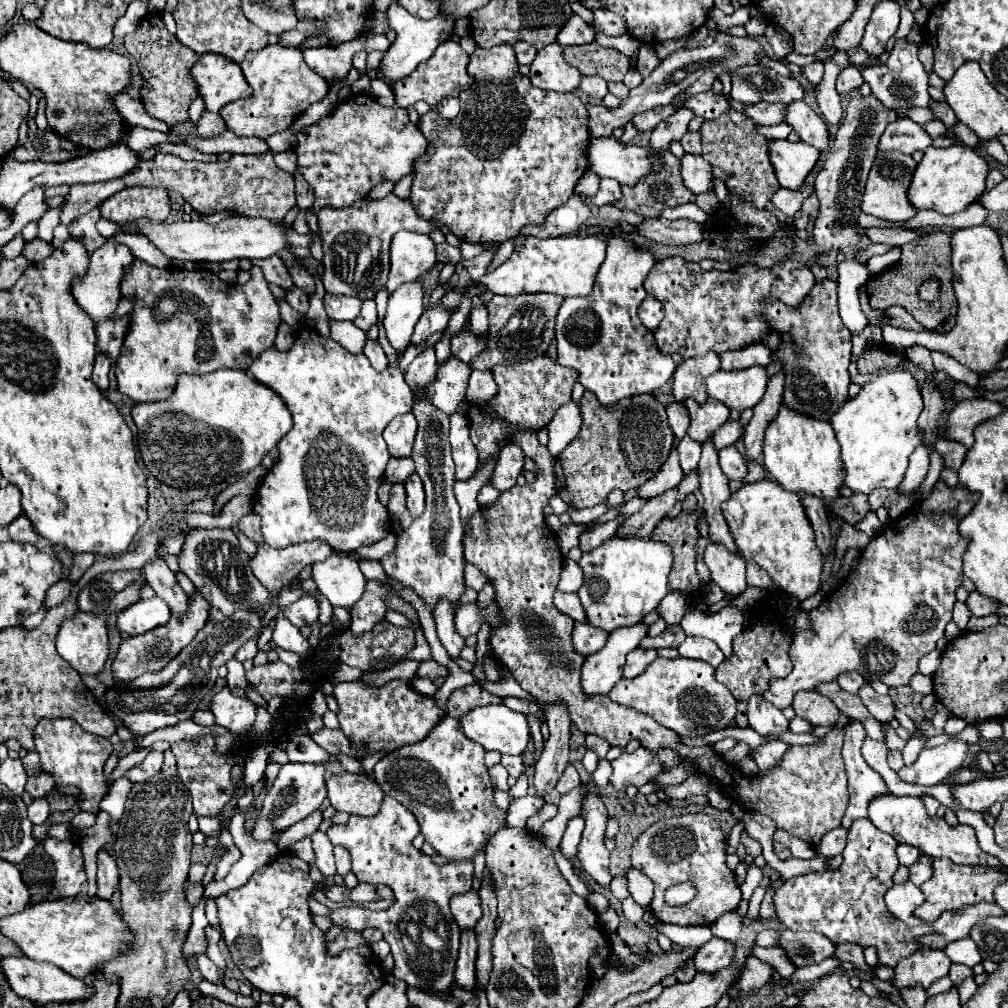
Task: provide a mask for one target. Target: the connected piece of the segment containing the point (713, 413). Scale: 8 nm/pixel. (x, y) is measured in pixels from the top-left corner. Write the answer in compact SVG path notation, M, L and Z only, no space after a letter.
M707 398L705 404L699 404L695 400L685 400L683 404L691 416L691 426L687 434L697 442L707 440L707 436L715 432L721 424L725 424L729 418L729 408L713 398Z

